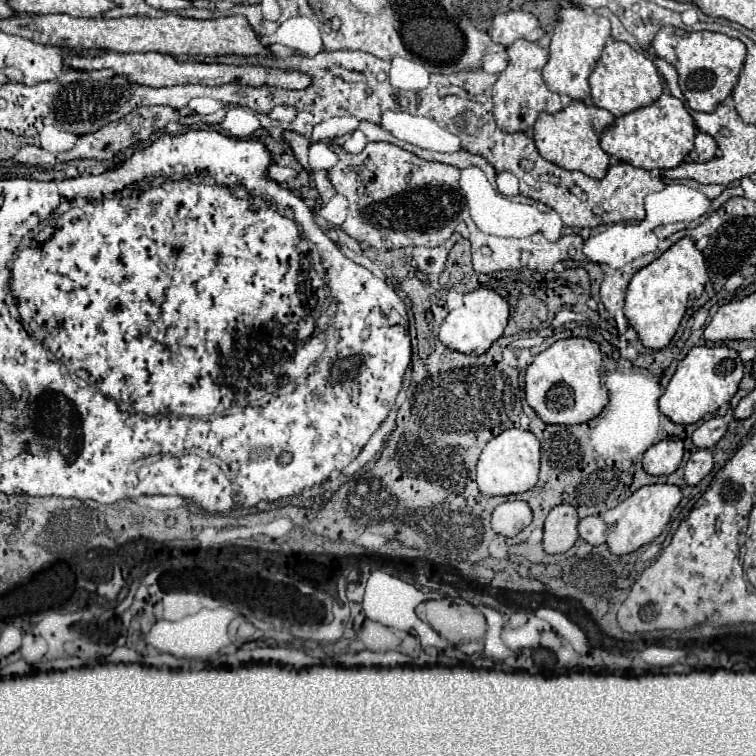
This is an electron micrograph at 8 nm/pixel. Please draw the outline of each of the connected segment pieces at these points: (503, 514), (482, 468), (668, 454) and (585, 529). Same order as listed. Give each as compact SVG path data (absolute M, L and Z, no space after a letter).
M506 501L492 513L492 529L506 537L518 535L532 523L532 509L524 501Z
M506 429L496 435L482 451L476 465L476 481L480 493L486 497L508 495L508 493L524 493L534 483L538 483L540 471L540 441L532 431L526 429Z
M666 437L644 453L644 471L650 475L670 475L684 457L684 443L678 437Z
M584 517L580 519L578 523L578 533L584 541L592 543L592 545L602 545L606 543L606 537L608 537L608 531L610 527L602 521L602 517Z

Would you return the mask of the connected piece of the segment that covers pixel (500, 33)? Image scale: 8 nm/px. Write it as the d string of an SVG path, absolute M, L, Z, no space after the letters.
M508 11L508 13L496 15L490 31L492 41L504 47L510 47L516 39L538 41L542 35L544 35L544 29L540 27L540 21L526 11Z

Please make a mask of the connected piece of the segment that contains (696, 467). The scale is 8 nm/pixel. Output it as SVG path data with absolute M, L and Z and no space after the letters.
M698 449L684 467L684 479L688 485L698 485L714 467L714 455L710 449Z

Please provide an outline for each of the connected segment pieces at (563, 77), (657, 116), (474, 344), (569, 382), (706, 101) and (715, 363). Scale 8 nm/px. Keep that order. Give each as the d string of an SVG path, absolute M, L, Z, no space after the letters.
M566 5L558 7L556 17L558 17L558 25L552 33L552 41L548 47L550 59L542 71L542 77L550 91L564 93L572 99L582 101L590 95L588 75L596 65L606 41L610 39L610 21L606 17L590 15L580 7L566 7Z
M662 93L656 103L614 119L614 123L604 129L600 137L600 147L608 155L614 155L616 159L640 169L674 169L692 151L694 137L696 125L684 103L670 93Z
M474 289L464 295L464 305L458 309L452 309L448 317L444 319L438 339L456 351L462 353L474 353L482 355L490 349L490 345L504 333L510 317L510 307L508 303L492 289Z
M584 337L560 339L536 355L526 369L526 401L544 423L578 425L594 419L608 403L608 391L600 383L602 353L598 343Z
M662 27L652 47L658 57L668 61L678 71L678 85L694 111L712 113L736 87L744 59L746 59L746 45L740 39L732 39L722 33L712 31L684 31L678 27Z
M726 345L720 347L692 347L688 355L678 363L674 377L670 379L666 391L660 397L660 411L680 425L698 423L704 415L716 413L722 405L726 405L744 375L744 361L738 353Z

